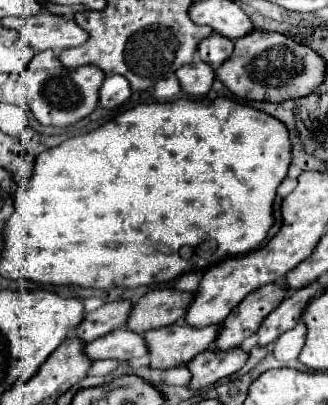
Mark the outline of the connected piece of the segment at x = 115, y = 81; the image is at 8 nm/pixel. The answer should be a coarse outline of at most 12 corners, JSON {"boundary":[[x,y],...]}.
{"boundary":[[105,78],[101,108],[119,108],[131,96],[127,78]]}

